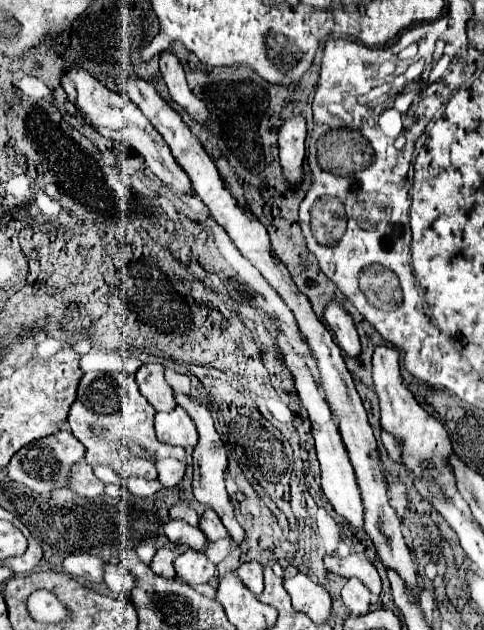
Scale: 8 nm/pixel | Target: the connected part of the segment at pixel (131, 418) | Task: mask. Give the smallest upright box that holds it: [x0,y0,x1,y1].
[67,371,185,479]

